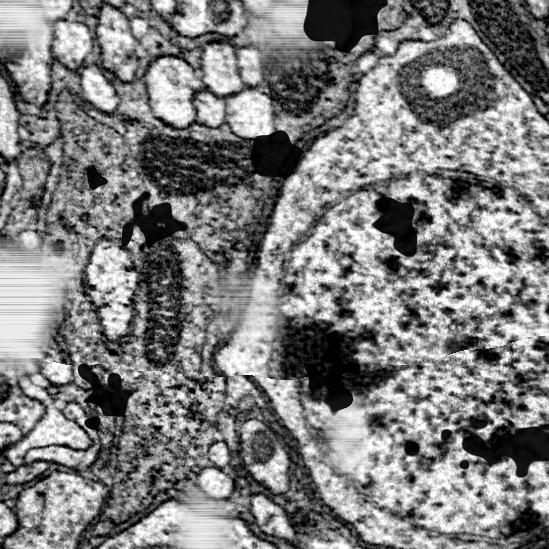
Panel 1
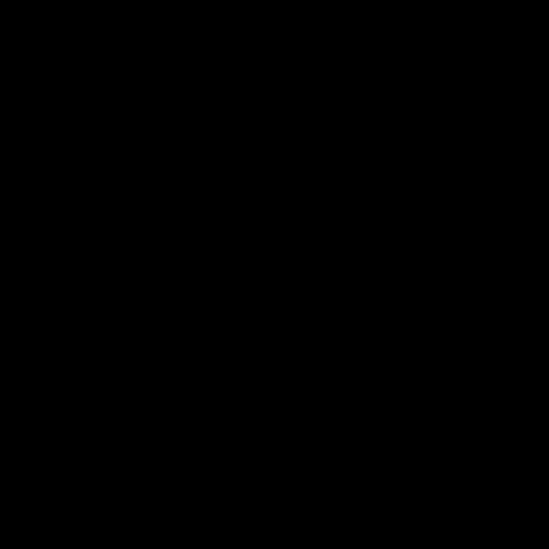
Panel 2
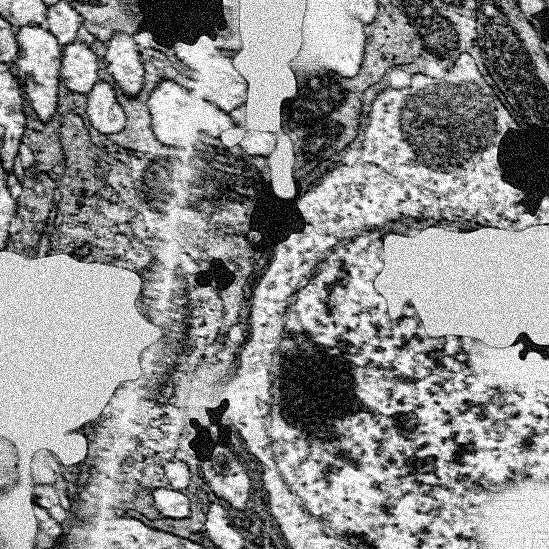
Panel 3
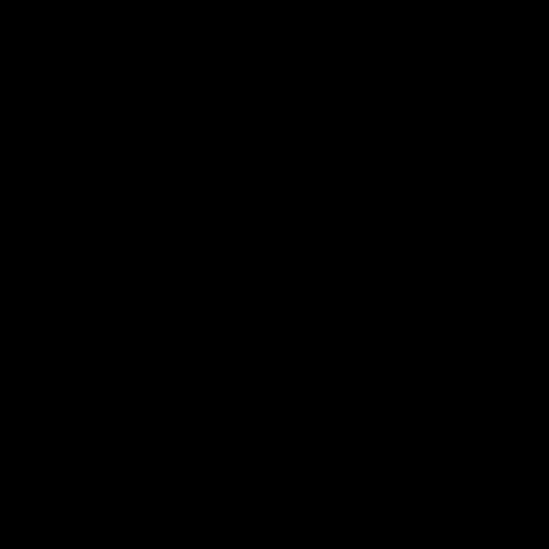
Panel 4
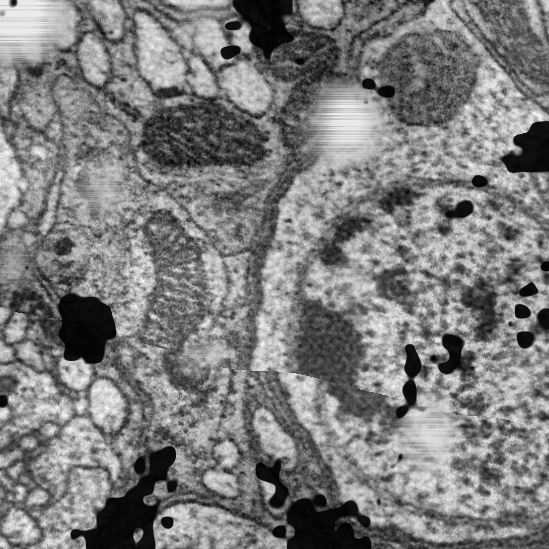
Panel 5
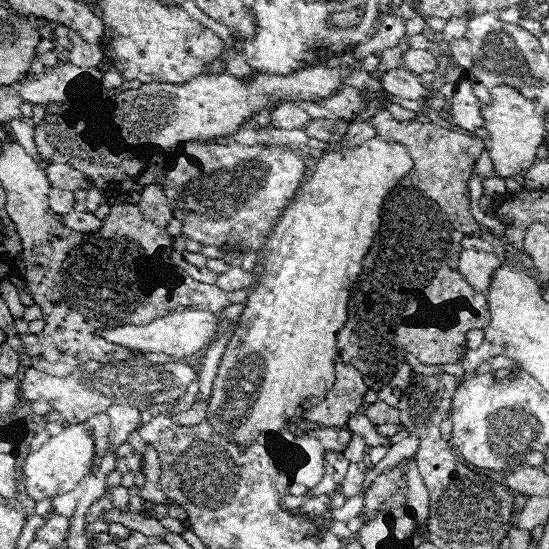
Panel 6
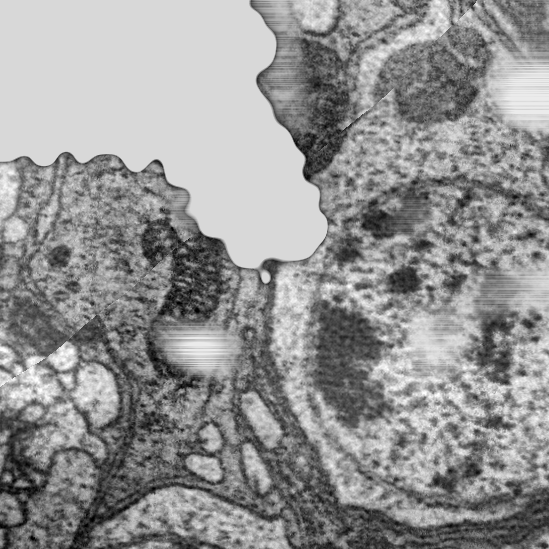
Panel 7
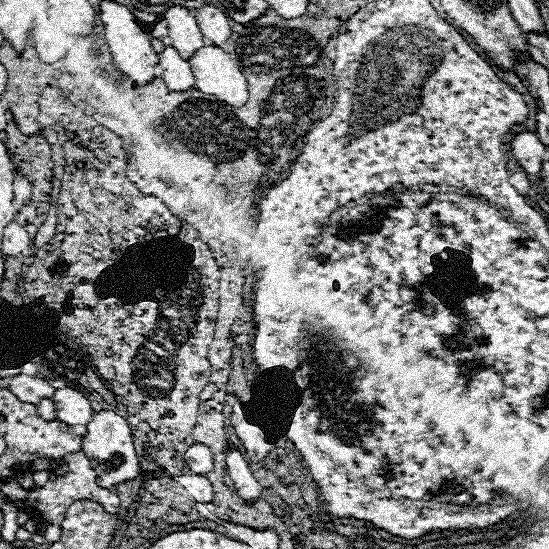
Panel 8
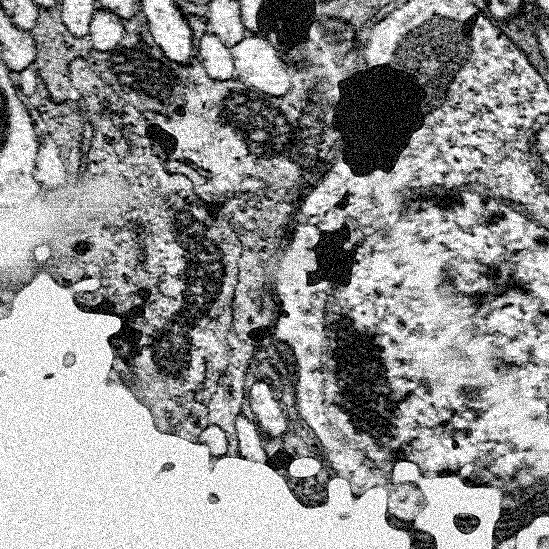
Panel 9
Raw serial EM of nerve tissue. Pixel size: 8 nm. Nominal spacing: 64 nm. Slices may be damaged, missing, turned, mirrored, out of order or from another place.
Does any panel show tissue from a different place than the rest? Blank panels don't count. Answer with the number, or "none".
6

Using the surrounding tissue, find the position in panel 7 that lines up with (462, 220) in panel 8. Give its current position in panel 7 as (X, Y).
(495, 221)

